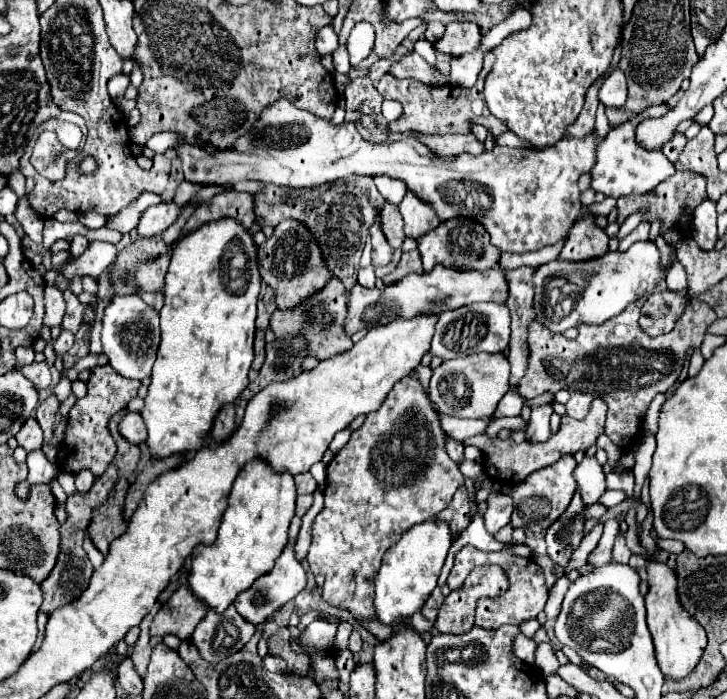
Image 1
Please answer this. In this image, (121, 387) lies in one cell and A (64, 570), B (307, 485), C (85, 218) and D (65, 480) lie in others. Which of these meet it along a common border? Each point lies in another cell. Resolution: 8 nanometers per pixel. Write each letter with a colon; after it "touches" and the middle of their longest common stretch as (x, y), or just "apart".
A: touches (114, 441)
B: apart
C: apart
D: touches (67, 471)

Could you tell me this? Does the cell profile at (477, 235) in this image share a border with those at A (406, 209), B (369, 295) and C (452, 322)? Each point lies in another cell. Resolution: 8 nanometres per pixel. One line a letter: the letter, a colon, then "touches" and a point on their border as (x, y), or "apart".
A: touches (430, 230)
B: touches (460, 269)
C: apart

